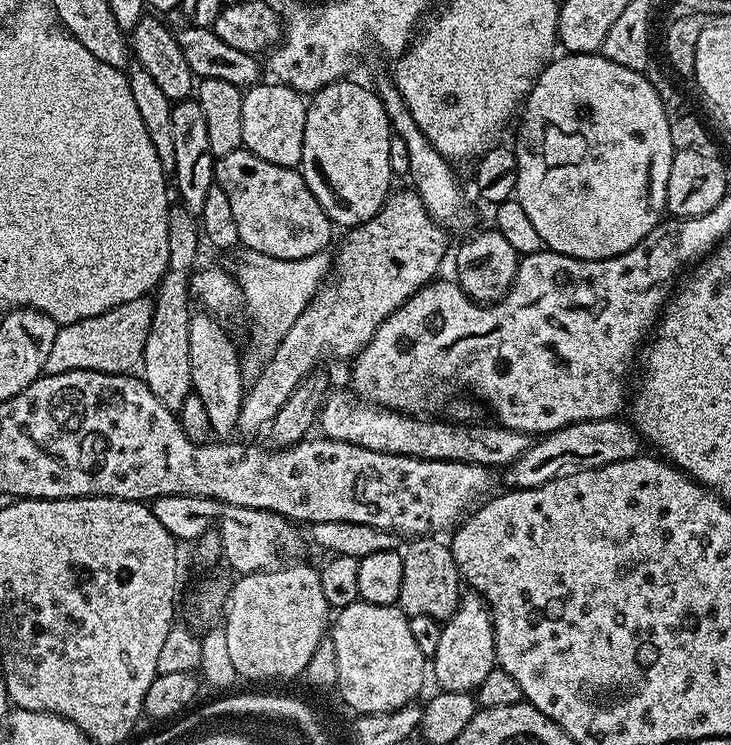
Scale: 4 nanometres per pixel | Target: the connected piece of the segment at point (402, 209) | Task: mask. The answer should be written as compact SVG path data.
M414 190L407 191L393 191L384 201L384 206L378 210L378 214L374 214L374 218L370 218L365 224L347 229L345 236L348 237L341 242L340 249L334 252L326 283L317 289L312 300L290 326L290 330L287 330L280 343L271 349L272 357L262 364L257 377L245 391L237 422L240 432L267 429L290 398L290 394L296 392L296 388L312 371L324 364L322 362L327 356L337 356L340 360L346 359L345 361L355 357L356 353L361 352L370 342L370 338L374 338L378 326L386 322L388 315L398 310L398 306L405 304L417 290L431 284L439 273L436 271L448 252L449 233L426 210L420 195Z

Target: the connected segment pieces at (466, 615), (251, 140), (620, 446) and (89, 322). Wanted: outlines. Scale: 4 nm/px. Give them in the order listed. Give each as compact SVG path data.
M468 590L460 597L460 608L448 620L443 621L442 638L438 641L438 650L430 658L430 676L440 683L445 692L475 693L482 678L497 667L492 613L484 599Z
M261 82L251 85L244 92L242 102L243 147L266 162L274 162L274 166L296 168L302 158L307 109L305 97L282 83Z
M622 418L574 422L553 432L545 432L537 442L529 443L526 451L512 464L507 465L505 485L512 488L541 488L559 476L574 474L591 468L610 466L610 462L628 460L641 455L642 437L631 423Z
M151 295L104 311L94 318L61 325L55 334L53 349L43 373L60 374L74 369L94 369L96 372L140 376L144 371L146 338L152 332L155 299Z

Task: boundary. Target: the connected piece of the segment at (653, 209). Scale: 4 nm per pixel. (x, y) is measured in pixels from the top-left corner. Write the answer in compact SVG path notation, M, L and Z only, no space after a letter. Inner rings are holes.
M577 52L575 54L564 54L559 58L553 59L551 63L545 67L544 71L536 78L535 84L529 90L526 99L522 104L522 112L524 108L524 117L520 120L520 137L514 143L514 151L516 153L516 161L518 162L518 182L516 183L515 200L522 206L522 210L526 210L526 214L530 218L532 225L538 229L538 238L542 238L544 248L553 252L561 252L567 256L574 258L582 258L583 260L605 260L611 256L617 256L623 252L629 252L634 246L638 246L638 242L642 242L646 238L646 234L650 234L650 230L654 230L654 226L660 223L665 215L668 203L666 202L666 182L670 182L670 162L672 161L672 153L674 151L670 142L670 126L666 122L666 110L662 106L662 98L658 98L658 90L654 90L654 86L648 81L644 72L635 72L626 66L618 66L618 62L610 62L603 54L593 54L591 52Z

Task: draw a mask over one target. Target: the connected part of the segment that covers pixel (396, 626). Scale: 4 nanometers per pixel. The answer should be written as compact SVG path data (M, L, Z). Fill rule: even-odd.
M357 602L339 609L330 624L330 639L334 642L334 654L338 657L338 691L353 708L353 713L393 712L413 703L424 688L426 657L410 634L408 617L399 607L391 604L365 604Z

